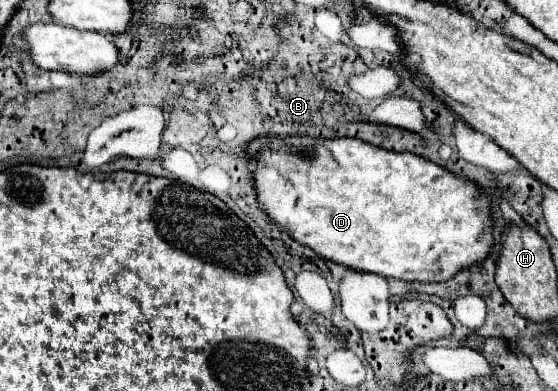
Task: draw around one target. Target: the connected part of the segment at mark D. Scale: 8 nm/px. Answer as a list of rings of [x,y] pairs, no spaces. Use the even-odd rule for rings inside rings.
[[[262,136],[254,138],[248,146],[248,156],[256,162],[252,180],[256,190],[256,202],[258,208],[282,230],[288,232],[298,244],[304,244],[312,248],[318,256],[332,260],[336,264],[348,266],[352,270],[360,272],[372,272],[386,278],[400,278],[406,282],[442,282],[450,278],[450,274],[456,274],[462,270],[462,266],[470,266],[470,262],[478,262],[478,258],[486,258],[486,254],[492,248],[492,218],[490,218],[490,198],[470,180],[458,178],[452,172],[436,166],[430,160],[424,160],[422,156],[410,154],[410,152],[392,152],[378,146],[372,146],[368,142],[362,142],[358,138],[312,138],[312,136]]]

